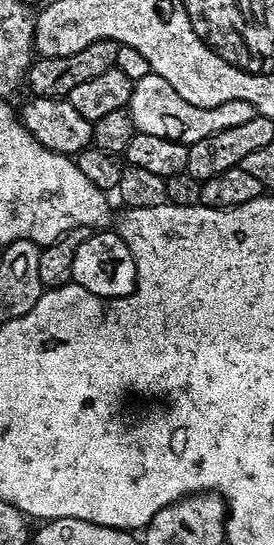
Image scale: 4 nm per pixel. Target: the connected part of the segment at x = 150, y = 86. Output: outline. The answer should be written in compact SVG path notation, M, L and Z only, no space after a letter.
M152 73L134 82L127 110L137 131L151 133L151 137L167 137L186 145L203 141L203 137L211 137L211 133L219 133L231 125L243 125L243 121L251 121L255 113L250 103L196 107L183 101L183 97L179 97L179 93L175 93L175 89L163 81L163 77Z

